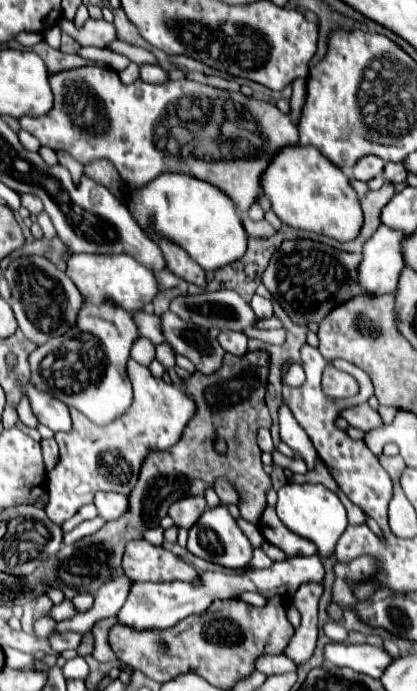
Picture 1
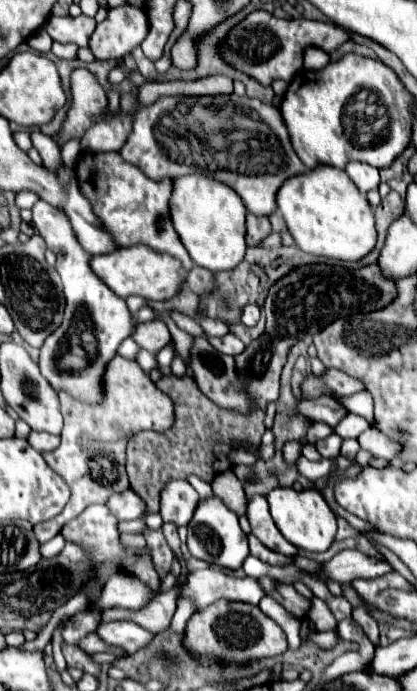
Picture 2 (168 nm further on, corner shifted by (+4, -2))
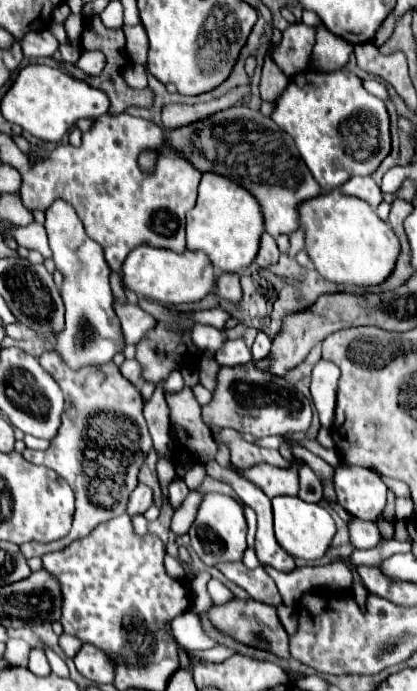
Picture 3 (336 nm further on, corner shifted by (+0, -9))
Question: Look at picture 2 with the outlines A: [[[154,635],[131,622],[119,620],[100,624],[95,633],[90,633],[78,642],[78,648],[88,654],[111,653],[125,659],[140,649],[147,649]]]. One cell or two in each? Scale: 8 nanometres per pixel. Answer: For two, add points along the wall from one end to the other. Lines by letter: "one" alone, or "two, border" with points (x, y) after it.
A: two, border (95, 632), (105, 644), (111, 647), (118, 647), (127, 655)

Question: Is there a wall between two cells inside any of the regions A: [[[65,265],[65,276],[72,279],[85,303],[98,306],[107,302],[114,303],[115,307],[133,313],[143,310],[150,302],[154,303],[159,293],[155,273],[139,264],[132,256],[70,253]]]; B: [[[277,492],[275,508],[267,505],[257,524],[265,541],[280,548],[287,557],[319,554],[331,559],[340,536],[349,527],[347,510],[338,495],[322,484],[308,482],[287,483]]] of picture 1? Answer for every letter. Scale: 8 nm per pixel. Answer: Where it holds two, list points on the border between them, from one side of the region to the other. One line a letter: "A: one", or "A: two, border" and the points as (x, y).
A: one
B: two, border (275, 508), (277, 517), (291, 531), (309, 539), (314, 544), (317, 553)

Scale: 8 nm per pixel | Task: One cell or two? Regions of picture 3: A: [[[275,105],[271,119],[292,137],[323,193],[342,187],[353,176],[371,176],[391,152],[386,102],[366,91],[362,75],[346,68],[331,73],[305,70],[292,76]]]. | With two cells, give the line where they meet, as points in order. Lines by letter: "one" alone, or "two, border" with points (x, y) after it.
A: one

